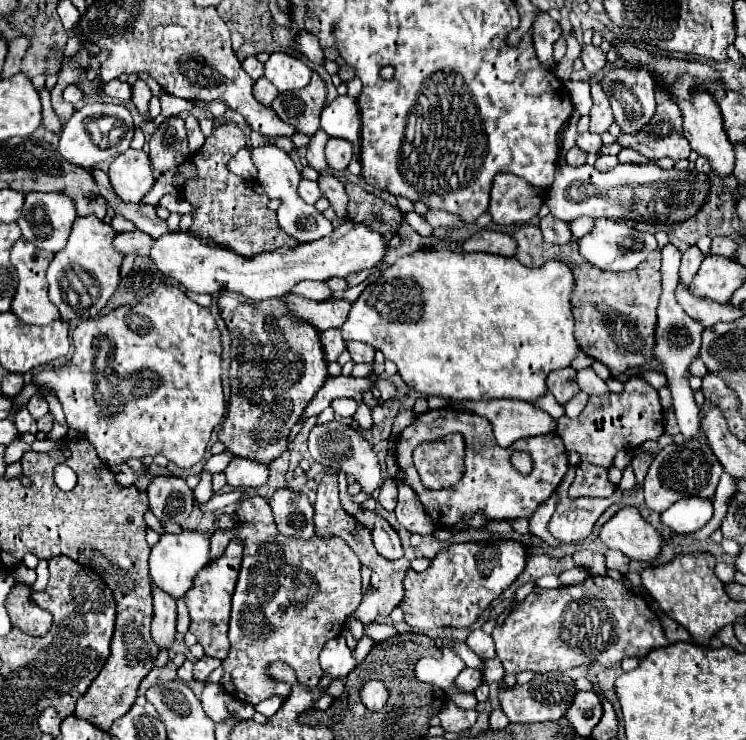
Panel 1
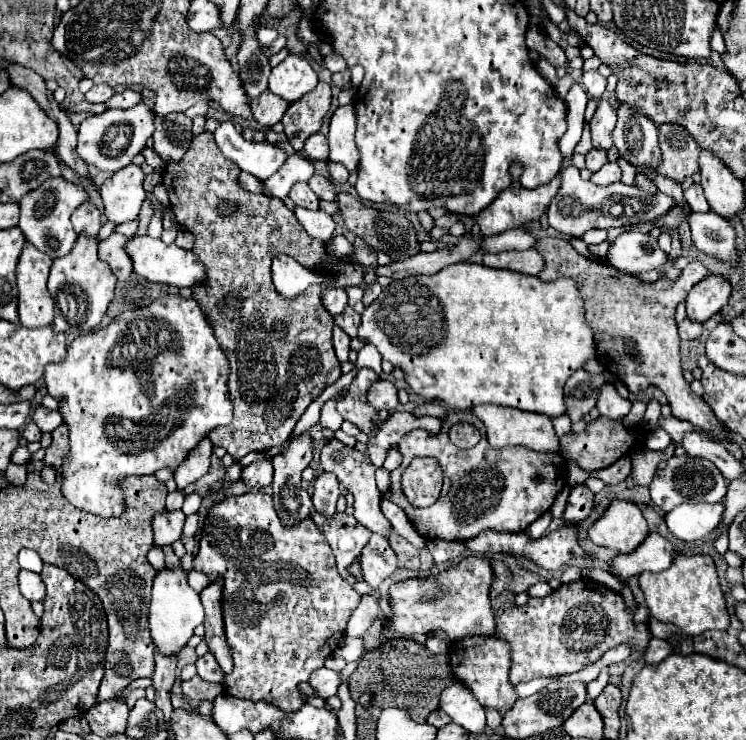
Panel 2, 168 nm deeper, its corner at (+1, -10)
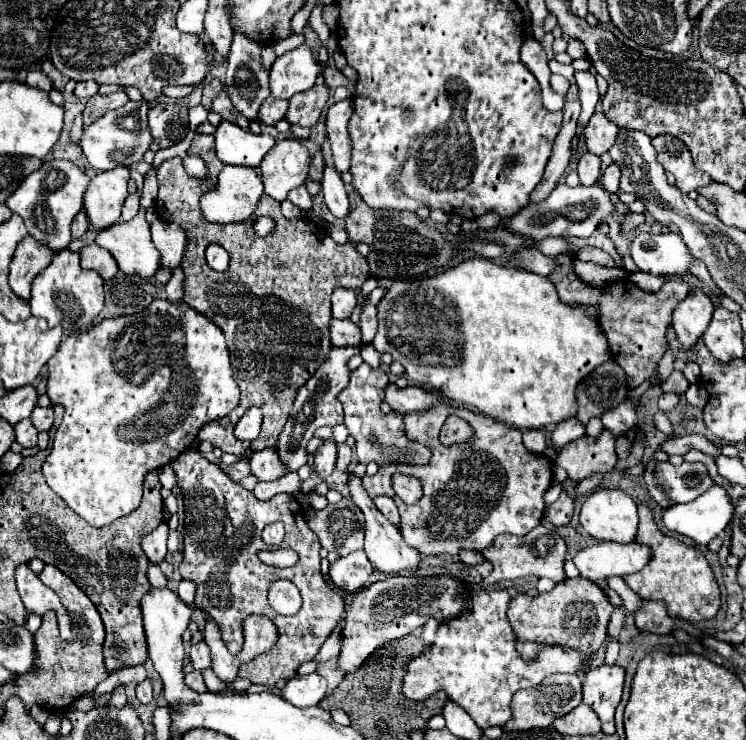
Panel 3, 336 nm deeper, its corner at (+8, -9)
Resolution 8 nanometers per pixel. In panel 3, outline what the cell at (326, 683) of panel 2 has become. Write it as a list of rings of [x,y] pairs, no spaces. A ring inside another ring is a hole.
[[[310,673],[290,679],[280,695],[292,705],[312,707],[324,699],[324,693],[326,693],[326,679],[320,677],[318,673]]]

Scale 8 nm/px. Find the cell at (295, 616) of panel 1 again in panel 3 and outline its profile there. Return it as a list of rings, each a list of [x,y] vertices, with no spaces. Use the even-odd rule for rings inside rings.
[[[198,449],[184,451],[172,463],[172,469],[176,473],[178,487],[182,489],[182,495],[184,495],[184,513],[186,513],[184,515],[184,551],[182,551],[184,559],[182,559],[178,571],[182,575],[182,579],[190,579],[190,581],[196,583],[194,605],[200,611],[208,613],[216,621],[216,625],[220,627],[222,639],[224,639],[224,643],[226,643],[226,647],[228,647],[228,651],[232,655],[238,655],[240,647],[244,643],[244,637],[242,637],[242,621],[244,621],[244,617],[250,615],[250,613],[268,615],[278,627],[278,633],[280,633],[278,643],[270,649],[270,653],[264,653],[264,655],[256,657],[250,663],[244,663],[240,667],[240,671],[238,671],[238,677],[246,677],[252,683],[260,683],[260,685],[266,685],[266,687],[274,687],[278,679],[296,677],[298,667],[302,663],[314,659],[314,655],[318,653],[322,643],[330,637],[330,633],[334,631],[334,627],[342,619],[342,611],[344,611],[344,597],[340,593],[332,591],[332,587],[322,577],[322,571],[320,571],[320,541],[318,541],[316,533],[312,533],[312,529],[308,529],[306,515],[304,515],[300,503],[288,493],[274,495],[268,501],[256,499],[252,491],[248,491],[242,485],[234,483],[216,463],[210,463],[208,459],[204,459]],[[274,521],[282,521],[284,527],[286,527],[286,537],[282,541],[282,549],[294,549],[300,555],[300,561],[294,567],[276,569],[276,567],[264,565],[258,559],[258,551],[268,549],[266,543],[262,541],[260,533],[262,533],[262,529],[268,523],[274,523]],[[274,579],[290,579],[302,591],[302,601],[304,603],[302,603],[302,609],[296,615],[282,617],[268,605],[266,593],[268,593],[268,587],[270,587],[270,583]]]

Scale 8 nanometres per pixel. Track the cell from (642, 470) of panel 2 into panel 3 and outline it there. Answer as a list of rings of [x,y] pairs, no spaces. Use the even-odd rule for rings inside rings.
[[[684,435],[684,437],[672,437],[670,441],[666,441],[662,445],[662,451],[666,451],[668,455],[684,455],[690,449],[698,449],[710,457],[718,457],[720,455],[720,447],[716,443],[712,443],[710,439],[706,439],[704,435]]]

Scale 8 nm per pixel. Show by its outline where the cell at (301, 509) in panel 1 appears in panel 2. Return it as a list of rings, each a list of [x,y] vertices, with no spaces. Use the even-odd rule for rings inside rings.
[[[307,436],[295,438],[289,444],[285,454],[279,454],[273,458],[273,468],[275,468],[275,476],[271,482],[273,502],[275,502],[275,512],[279,514],[279,520],[283,522],[283,526],[297,526],[303,518],[313,518],[315,514],[315,508],[307,490],[301,488],[301,472],[309,466],[309,462],[311,462],[311,440]]]

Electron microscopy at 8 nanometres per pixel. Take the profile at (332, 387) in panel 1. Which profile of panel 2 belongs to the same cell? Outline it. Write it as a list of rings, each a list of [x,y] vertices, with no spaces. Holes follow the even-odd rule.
[[[379,380],[375,382],[375,386],[371,386],[369,394],[367,394],[367,402],[375,408],[375,410],[387,410],[389,414],[397,410],[399,400],[397,400],[397,388],[393,382],[387,380]]]

